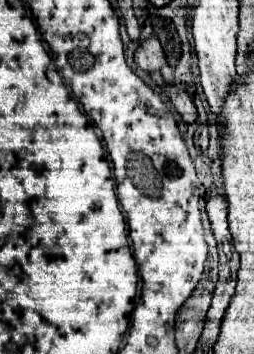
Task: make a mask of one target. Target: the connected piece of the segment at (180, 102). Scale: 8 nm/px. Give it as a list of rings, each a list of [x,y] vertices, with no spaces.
[[[176,90],[172,96],[172,104],[176,108],[176,112],[182,116],[184,122],[196,122],[196,106],[190,100],[190,96],[184,90]]]

